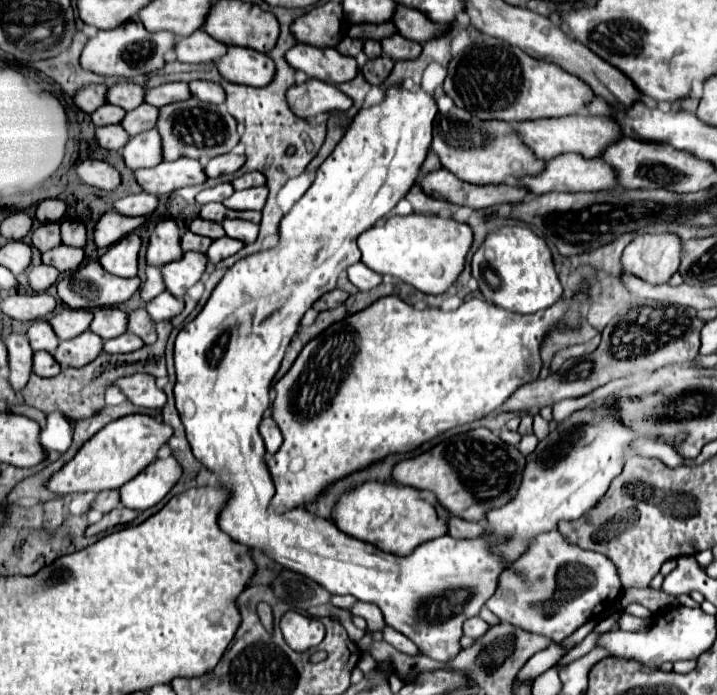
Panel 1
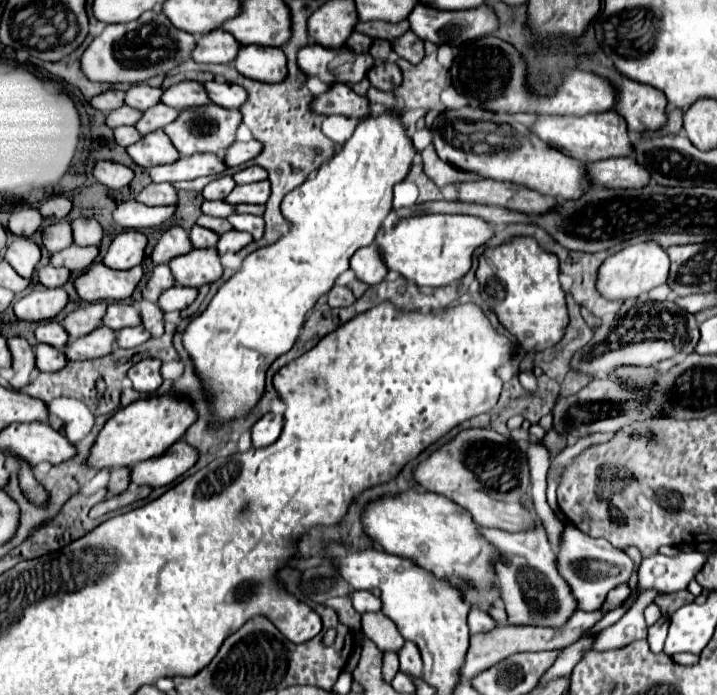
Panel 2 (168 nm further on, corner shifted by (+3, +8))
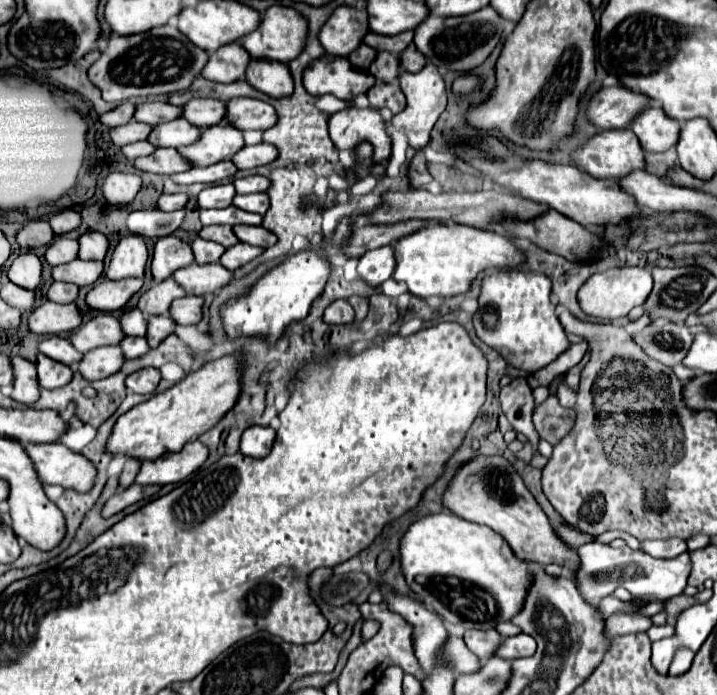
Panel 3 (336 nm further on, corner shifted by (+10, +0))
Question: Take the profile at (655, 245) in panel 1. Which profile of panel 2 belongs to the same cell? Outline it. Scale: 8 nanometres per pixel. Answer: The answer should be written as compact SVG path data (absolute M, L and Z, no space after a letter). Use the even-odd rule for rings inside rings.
M636 243L636 245L628 245L622 251L610 255L598 269L598 281L596 281L596 289L602 297L610 299L610 301L618 301L618 299L636 299L642 293L648 293L650 289L666 283L668 279L668 269L670 269L670 259L666 255L666 251L654 243Z

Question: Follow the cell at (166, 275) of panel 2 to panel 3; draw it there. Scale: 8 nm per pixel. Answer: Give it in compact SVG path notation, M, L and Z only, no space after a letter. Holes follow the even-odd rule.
M169 277L157 285L153 285L149 291L145 291L137 303L137 307L145 315L167 315L169 303L177 297L183 297L185 291Z

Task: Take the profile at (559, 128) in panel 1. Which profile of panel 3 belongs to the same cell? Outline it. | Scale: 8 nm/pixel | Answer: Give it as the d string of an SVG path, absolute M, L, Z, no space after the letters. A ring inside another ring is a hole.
M609 129L609 131L595 133L583 145L579 145L577 149L571 151L571 159L579 169L587 171L589 175L593 175L597 179L607 179L607 177L619 179L619 177L631 173L633 169L645 167L643 149L639 145L637 135L633 135L631 129Z

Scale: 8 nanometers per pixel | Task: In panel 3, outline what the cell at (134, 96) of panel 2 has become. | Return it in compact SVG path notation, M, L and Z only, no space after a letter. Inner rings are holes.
M147 101L147 103L137 105L133 119L149 123L149 125L157 125L163 121L177 119L179 115L181 115L181 107L175 107L175 105L169 105L163 101Z

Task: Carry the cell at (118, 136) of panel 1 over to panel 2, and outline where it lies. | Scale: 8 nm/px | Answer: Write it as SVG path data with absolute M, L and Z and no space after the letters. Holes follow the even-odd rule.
M118 127L118 129L114 129L114 137L116 137L118 145L128 147L128 145L140 141L144 135L140 131L136 131L136 127Z

